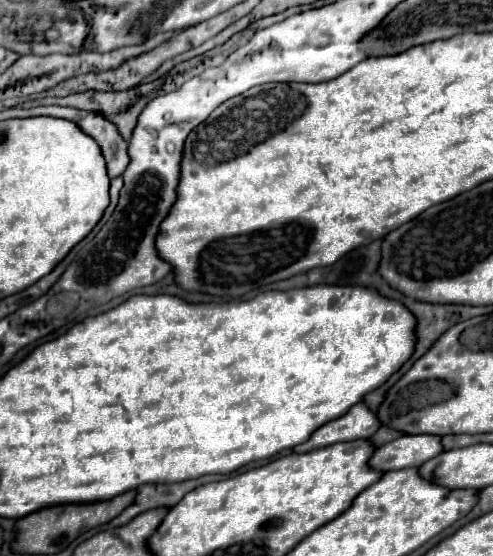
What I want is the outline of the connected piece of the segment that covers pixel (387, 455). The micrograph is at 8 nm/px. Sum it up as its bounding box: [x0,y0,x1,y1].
[368,435,442,471]

